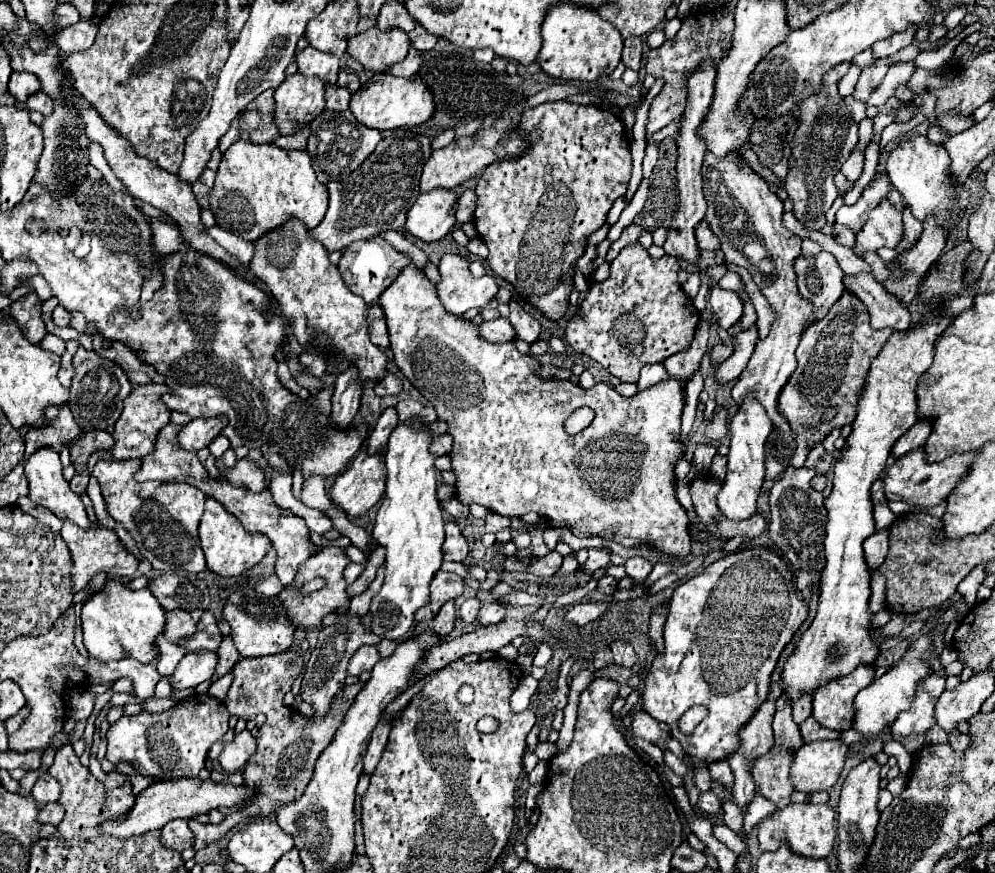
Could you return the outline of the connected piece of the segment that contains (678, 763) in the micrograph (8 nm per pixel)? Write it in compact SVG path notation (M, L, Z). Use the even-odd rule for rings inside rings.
M668 750L664 751L664 761L665 764L673 770L673 772L681 777L685 776L688 772L688 768L685 763Z

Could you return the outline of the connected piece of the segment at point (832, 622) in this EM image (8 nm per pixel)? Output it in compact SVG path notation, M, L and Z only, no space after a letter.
M930 312L920 316L920 322L916 328L894 332L886 344L882 346L880 354L872 360L858 408L856 418L852 422L852 432L846 438L846 446L840 452L840 458L834 464L834 484L830 496L824 500L824 506L828 510L828 522L826 522L826 568L822 572L822 592L820 592L820 604L818 614L812 622L812 626L802 634L800 642L796 644L794 654L786 660L782 682L784 690L790 690L790 702L796 700L804 692L816 692L818 686L826 684L832 678L850 674L856 666L874 662L878 656L878 648L874 644L872 632L868 628L868 622L872 614L868 612L868 598L870 598L870 572L864 560L862 542L870 532L874 532L874 518L872 518L872 502L870 502L870 488L880 478L886 460L890 456L890 450L894 442L910 430L910 426L916 422L916 386L920 376L930 368L932 356L934 356L934 340L944 332L946 326L930 326Z

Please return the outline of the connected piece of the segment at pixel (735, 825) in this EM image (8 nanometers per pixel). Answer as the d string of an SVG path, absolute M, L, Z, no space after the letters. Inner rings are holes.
M730 798L728 802L724 802L724 824L728 828L732 828L742 840L744 840L744 834L742 834L742 820L744 820L744 814L742 810L734 804L734 798Z

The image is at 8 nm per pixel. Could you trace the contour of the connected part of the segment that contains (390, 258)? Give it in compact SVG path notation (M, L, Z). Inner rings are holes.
M372 238L372 240L358 240L352 242L340 258L338 270L342 274L344 284L350 288L350 292L362 296L366 300L366 304L378 304L380 294L398 278L398 274L402 272L402 268L406 268L410 264L410 258L404 252L394 250L386 240L380 238Z

